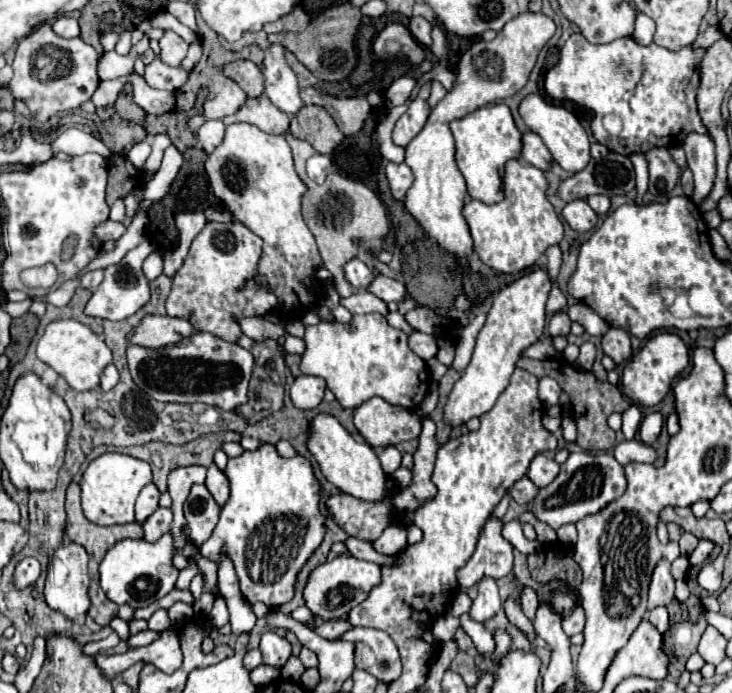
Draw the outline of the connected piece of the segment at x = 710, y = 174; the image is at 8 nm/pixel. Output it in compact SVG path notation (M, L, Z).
M688 134L682 146L688 156L688 168L694 172L692 202L696 206L702 206L702 202L712 192L716 178L714 140L708 134Z

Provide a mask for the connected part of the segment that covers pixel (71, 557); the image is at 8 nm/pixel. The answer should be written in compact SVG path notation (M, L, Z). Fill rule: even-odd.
M64 540L48 564L48 576L46 576L46 588L44 588L48 606L52 610L62 612L68 620L74 620L76 616L86 614L90 608L88 584L90 584L90 578L88 578L88 554L86 554L86 550L74 542Z

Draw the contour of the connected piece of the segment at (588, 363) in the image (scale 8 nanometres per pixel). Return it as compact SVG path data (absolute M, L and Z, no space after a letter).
M584 342L580 346L580 356L576 358L576 362L572 364L574 368L578 370L592 370L592 364L594 364L594 358L596 358L596 348L592 342Z

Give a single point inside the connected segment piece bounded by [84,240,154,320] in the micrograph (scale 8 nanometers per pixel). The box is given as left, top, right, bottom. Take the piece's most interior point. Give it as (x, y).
(124, 290)

